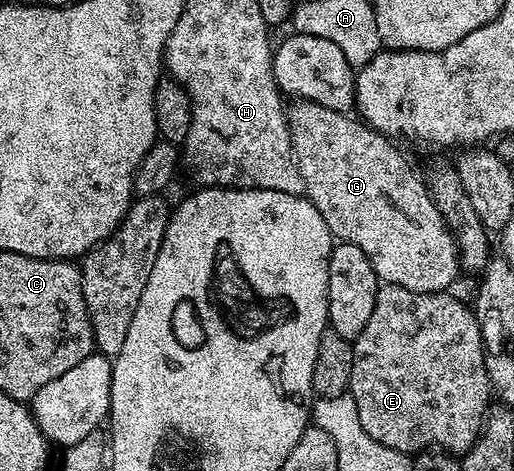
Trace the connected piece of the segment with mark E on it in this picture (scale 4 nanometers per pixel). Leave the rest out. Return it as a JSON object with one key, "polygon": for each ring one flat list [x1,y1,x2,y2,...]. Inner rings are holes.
{"polygon":[[394,284,378,287,370,321,359,338,352,343,348,393,355,398,363,430,381,445,404,453,431,445,442,451,464,454,481,433,493,392,485,368,482,334,476,313,451,295,453,294,446,291,406,290]]}

